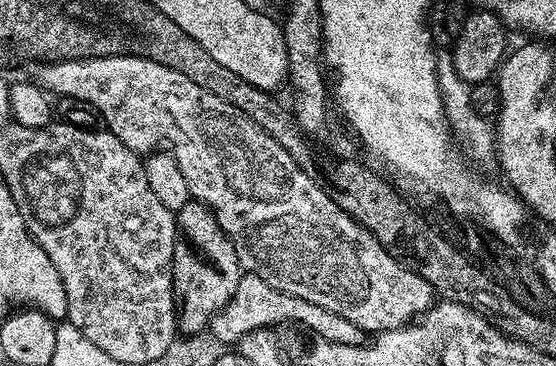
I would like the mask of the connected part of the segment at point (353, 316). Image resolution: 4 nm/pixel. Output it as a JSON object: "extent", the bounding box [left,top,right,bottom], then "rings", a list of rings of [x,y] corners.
{"extent":[31,55,435,335],"rings":[[[136,55],[137,57],[117,56],[76,57],[70,61],[45,61],[38,64],[41,66],[31,74],[31,77],[50,95],[56,95],[58,98],[74,97],[91,103],[91,107],[97,109],[104,128],[108,132],[114,133],[119,139],[119,143],[126,145],[135,154],[148,154],[154,148],[154,146],[152,147],[153,140],[156,137],[162,137],[169,144],[166,145],[168,152],[172,153],[173,158],[177,160],[179,171],[183,171],[183,179],[187,179],[190,198],[209,206],[214,219],[219,223],[219,227],[223,232],[228,233],[229,241],[235,247],[235,255],[239,259],[242,270],[255,273],[259,279],[263,279],[268,285],[287,295],[307,299],[307,303],[315,303],[343,319],[351,319],[351,323],[355,323],[369,335],[383,329],[394,329],[400,325],[408,325],[410,321],[420,317],[422,313],[426,313],[435,304],[435,291],[431,287],[431,283],[427,283],[427,279],[420,277],[416,269],[407,268],[406,265],[402,265],[396,257],[387,252],[379,243],[379,239],[375,239],[373,233],[368,233],[351,215],[347,215],[347,211],[343,211],[343,207],[339,207],[339,203],[335,203],[332,193],[322,182],[320,185],[316,181],[318,178],[314,174],[303,172],[299,163],[295,163],[295,159],[291,159],[291,155],[287,155],[287,151],[283,151],[283,147],[279,147],[279,143],[275,143],[275,139],[271,139],[271,135],[267,135],[267,131],[263,131],[251,118],[243,115],[243,111],[239,111],[239,107],[231,107],[231,103],[223,103],[223,99],[219,99],[211,91],[199,87],[199,83],[191,83],[191,79],[187,79],[187,75],[183,75],[163,63],[155,63],[152,57],[144,55]]]}

